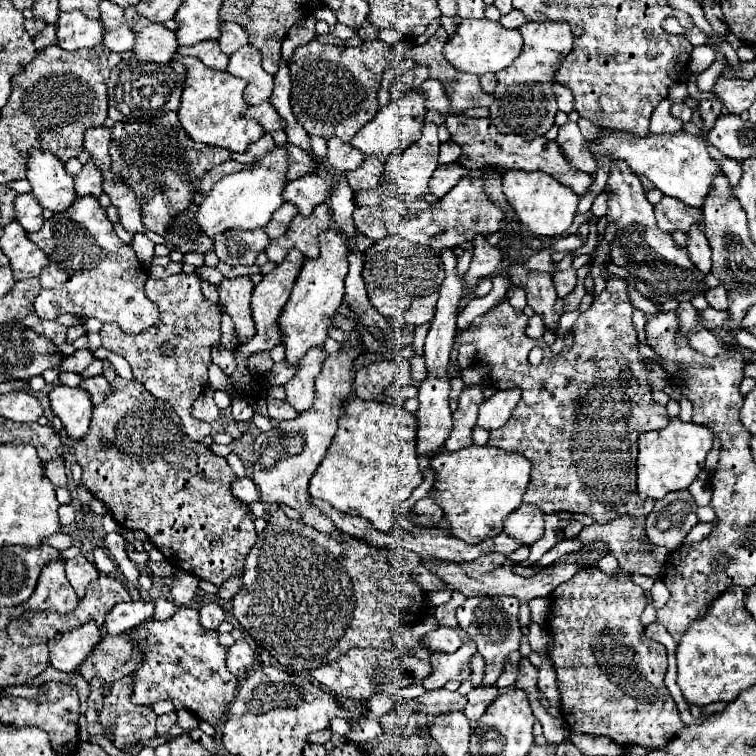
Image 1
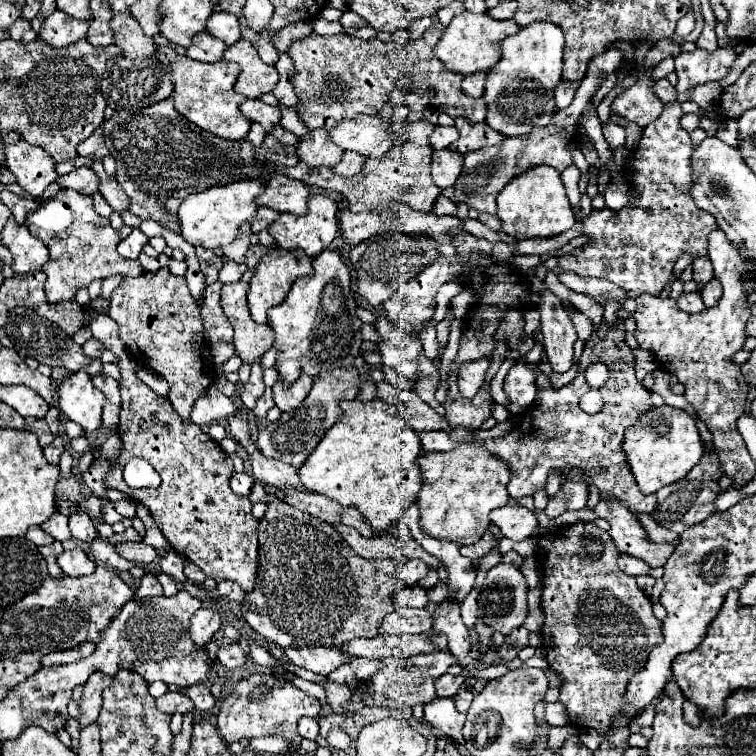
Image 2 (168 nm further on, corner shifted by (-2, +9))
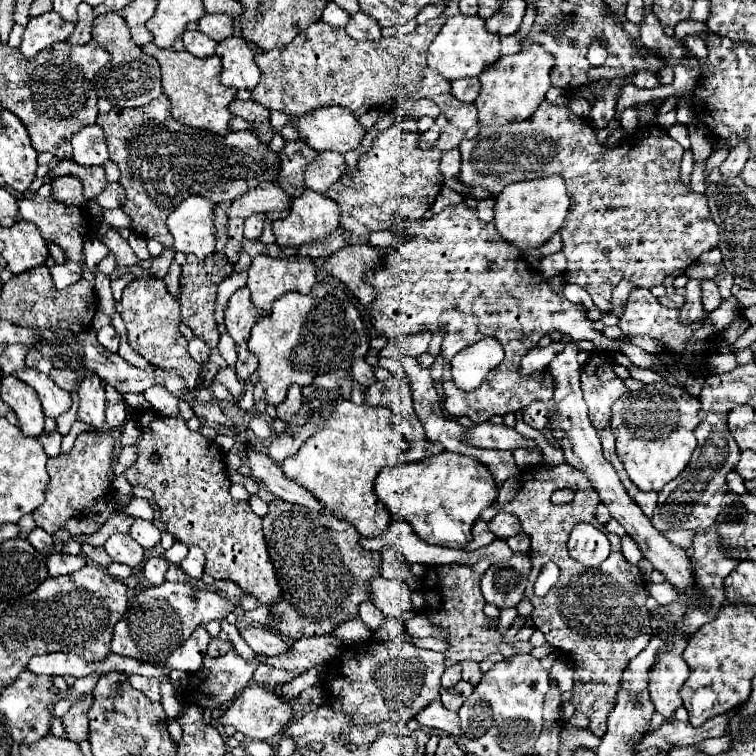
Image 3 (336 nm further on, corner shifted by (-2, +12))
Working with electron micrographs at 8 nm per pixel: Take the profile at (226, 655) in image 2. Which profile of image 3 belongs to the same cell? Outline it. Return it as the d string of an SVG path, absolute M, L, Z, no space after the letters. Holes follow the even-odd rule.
M211 638L209 644L207 644L207 654L209 654L211 658L217 658L217 656L223 656L225 652L229 652L231 646L233 646L233 644L227 642L227 640L223 640L223 638Z

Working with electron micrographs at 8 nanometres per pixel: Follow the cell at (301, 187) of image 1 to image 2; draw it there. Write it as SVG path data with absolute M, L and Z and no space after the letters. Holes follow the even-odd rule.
M273 175L267 183L267 191L259 197L259 205L275 207L277 211L303 215L307 213L307 201L311 197L311 187L303 181L289 179L285 175Z

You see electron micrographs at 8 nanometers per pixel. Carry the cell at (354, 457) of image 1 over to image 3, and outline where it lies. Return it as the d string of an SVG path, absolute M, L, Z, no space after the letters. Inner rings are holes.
M339 398L333 414L323 422L323 426L305 442L305 446L299 450L295 458L287 458L281 464L283 474L297 482L301 488L311 492L319 504L331 514L335 514L339 520L347 520L357 528L357 532L365 538L375 538L379 536L391 522L391 516L387 516L387 508L383 504L379 506L379 498L373 492L373 482L375 476L381 472L385 466L397 466L397 456L407 448L407 440L395 432L395 422L393 422L393 410L383 408L383 406L367 406L367 404L353 404L351 400Z

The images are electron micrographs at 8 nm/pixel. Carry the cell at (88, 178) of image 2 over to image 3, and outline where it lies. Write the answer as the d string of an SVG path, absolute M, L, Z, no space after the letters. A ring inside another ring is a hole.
M61 176L51 184L53 198L65 206L83 206L83 190L75 176Z

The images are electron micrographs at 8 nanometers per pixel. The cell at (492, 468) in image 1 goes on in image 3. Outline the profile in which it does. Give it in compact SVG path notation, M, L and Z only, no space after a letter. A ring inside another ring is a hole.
M441 452L395 468L383 468L377 474L373 488L395 520L409 522L415 534L427 544L447 548L467 546L473 522L479 518L483 508L493 504L497 496L497 486L487 468L483 468L475 458L453 452Z

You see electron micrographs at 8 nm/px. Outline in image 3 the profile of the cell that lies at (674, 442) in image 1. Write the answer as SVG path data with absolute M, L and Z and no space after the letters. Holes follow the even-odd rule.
M653 382L643 390L627 392L627 396L613 404L611 428L617 442L617 454L639 490L661 492L667 482L683 472L697 446L693 430L701 424L699 410L701 404L697 398L667 382ZM659 430L667 432L663 434Z

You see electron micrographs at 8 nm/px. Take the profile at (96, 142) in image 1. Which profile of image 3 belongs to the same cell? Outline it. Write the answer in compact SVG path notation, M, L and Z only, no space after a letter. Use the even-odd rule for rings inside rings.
M85 126L71 138L73 160L81 166L103 166L109 160L103 130L99 126Z

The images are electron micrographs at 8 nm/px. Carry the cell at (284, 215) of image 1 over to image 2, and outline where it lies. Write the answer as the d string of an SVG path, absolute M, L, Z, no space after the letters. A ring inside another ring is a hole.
M259 207L259 211L257 211L257 215L255 215L255 219L251 219L251 223L253 223L253 233L259 233L259 231L263 231L263 229L267 229L269 225L273 225L275 223L275 219L279 217L281 213L279 211L275 211L275 209L269 209L269 207Z

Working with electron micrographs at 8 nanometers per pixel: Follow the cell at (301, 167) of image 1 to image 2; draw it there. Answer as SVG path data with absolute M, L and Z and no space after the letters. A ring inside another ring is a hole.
M171 97L147 109L115 111L115 115L103 123L103 133L117 161L115 179L131 199L129 211L141 219L153 219L175 233L181 231L177 219L179 203L183 203L189 193L219 183L231 183L231 179L245 179L247 175L261 179L271 173L269 169L253 165L257 161L269 159L269 163L281 163L285 167L295 167L299 163L297 147L277 141L271 133L261 147L253 147L245 139L227 141L199 129L173 107Z

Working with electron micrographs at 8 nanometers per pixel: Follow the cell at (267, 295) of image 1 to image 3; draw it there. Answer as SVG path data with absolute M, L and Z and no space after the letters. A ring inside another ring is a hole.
M255 256L251 266L249 266L249 280L247 280L247 288L251 290L251 300L253 304L263 310L263 312L271 312L271 306L277 298L281 298L287 292L301 292L301 294L309 294L311 288L315 284L315 266L311 258L299 258L299 256L291 256L287 258L271 258L271 256Z

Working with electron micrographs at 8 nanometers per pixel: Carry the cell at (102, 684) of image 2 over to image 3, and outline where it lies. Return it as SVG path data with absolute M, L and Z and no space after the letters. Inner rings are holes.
M87 694L81 700L77 700L69 712L61 718L63 728L65 728L65 738L73 740L73 742L81 742L87 740L89 736L89 724L87 724L87 712L93 704L93 698Z

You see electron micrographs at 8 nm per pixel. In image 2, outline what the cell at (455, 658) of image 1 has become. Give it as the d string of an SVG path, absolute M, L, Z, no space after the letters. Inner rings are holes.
M433 651L429 655L415 655L409 659L383 659L383 669L379 669L373 677L371 677L371 689L373 689L373 697L367 697L365 703L367 705L383 705L383 707L413 707L419 701L429 703L431 699L435 699L435 689L433 683L437 677L441 677L443 673L447 673L447 669L455 665L455 657L451 651Z

